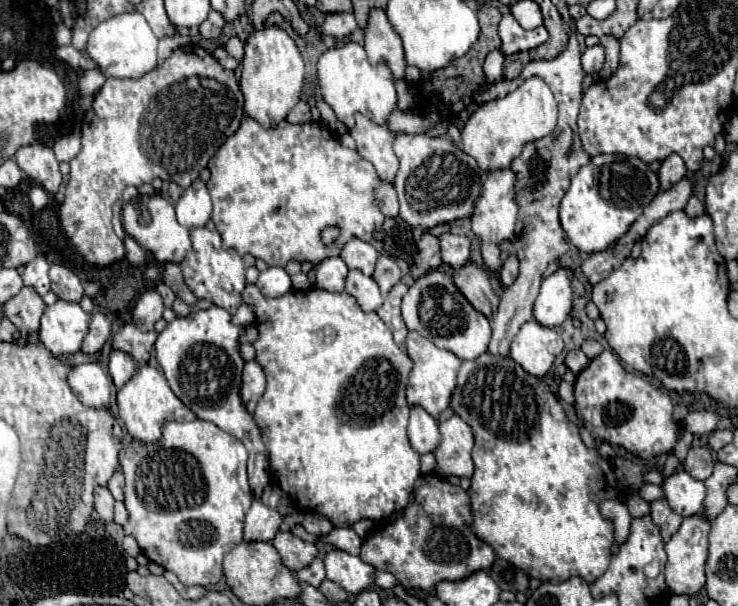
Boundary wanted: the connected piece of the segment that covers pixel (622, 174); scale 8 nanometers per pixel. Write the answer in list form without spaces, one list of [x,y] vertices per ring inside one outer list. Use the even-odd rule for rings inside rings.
[[[594,155],[570,183],[562,205],[560,223],[572,245],[584,253],[598,253],[616,243],[642,215],[644,207],[660,191],[658,175],[638,157]]]

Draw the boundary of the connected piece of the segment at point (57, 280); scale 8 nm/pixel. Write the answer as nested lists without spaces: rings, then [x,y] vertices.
[[[50,265],[50,279],[52,279],[52,291],[60,299],[78,303],[84,297],[82,281],[70,269],[66,269],[62,265]]]

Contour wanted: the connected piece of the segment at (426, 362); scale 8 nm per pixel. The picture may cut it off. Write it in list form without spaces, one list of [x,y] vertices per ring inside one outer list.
[[[416,331],[408,333],[406,351],[414,359],[414,367],[410,371],[410,379],[406,385],[408,405],[424,407],[432,417],[438,417],[450,405],[450,397],[452,397],[454,387],[456,387],[456,373],[458,373],[462,361],[454,353],[450,353],[446,349],[438,349],[432,341],[418,335]]]

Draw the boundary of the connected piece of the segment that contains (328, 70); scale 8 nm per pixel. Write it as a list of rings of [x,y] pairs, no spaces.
[[[348,43],[340,49],[326,51],[318,61],[318,85],[324,101],[334,109],[338,121],[350,131],[354,127],[354,113],[362,113],[376,125],[386,125],[388,115],[396,109],[396,89],[390,69],[382,65],[370,65],[366,51],[358,43]]]

